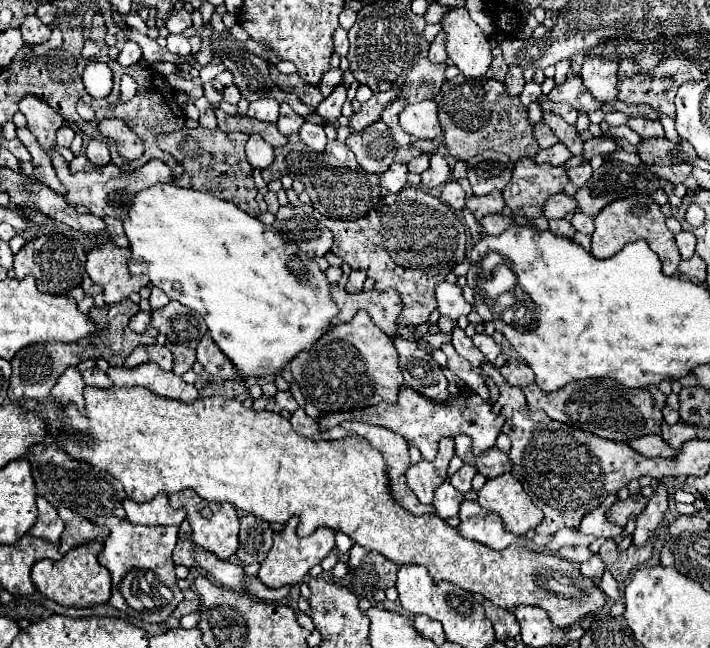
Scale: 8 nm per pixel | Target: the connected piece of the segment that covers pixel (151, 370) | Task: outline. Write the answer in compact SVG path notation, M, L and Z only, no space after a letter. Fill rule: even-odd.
M144 363L140 367L132 367L132 369L110 367L106 373L112 379L114 387L140 385L140 387L146 387L160 397L178 399L184 403L194 403L198 399L198 391L194 389L194 385L184 383L174 373L160 371L160 367L156 363Z

